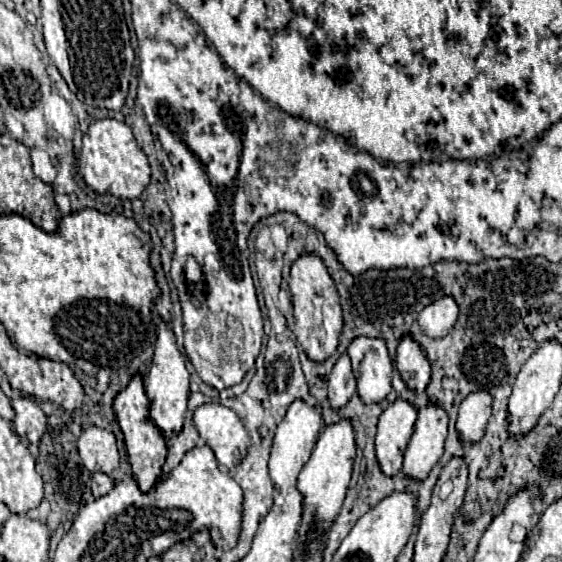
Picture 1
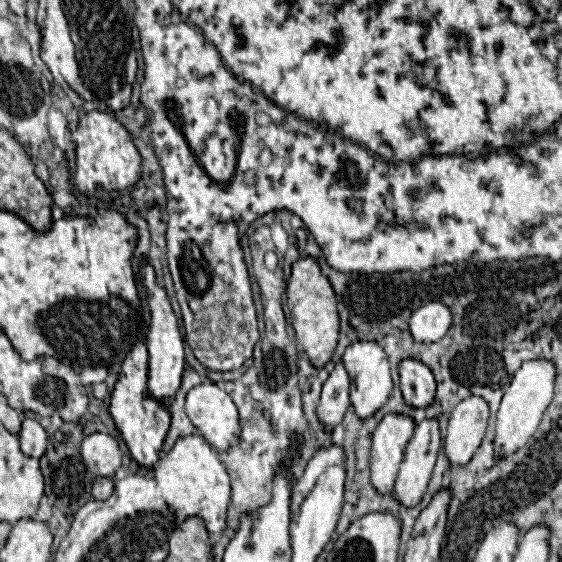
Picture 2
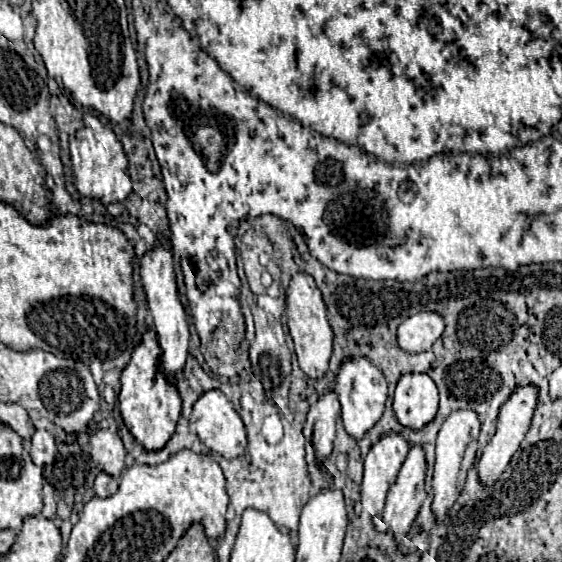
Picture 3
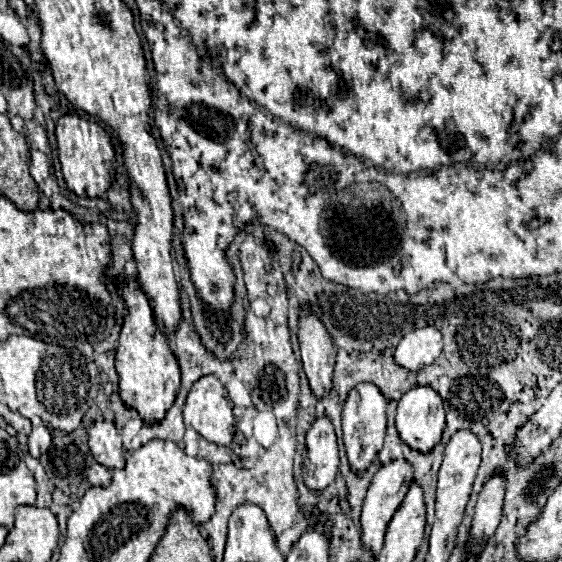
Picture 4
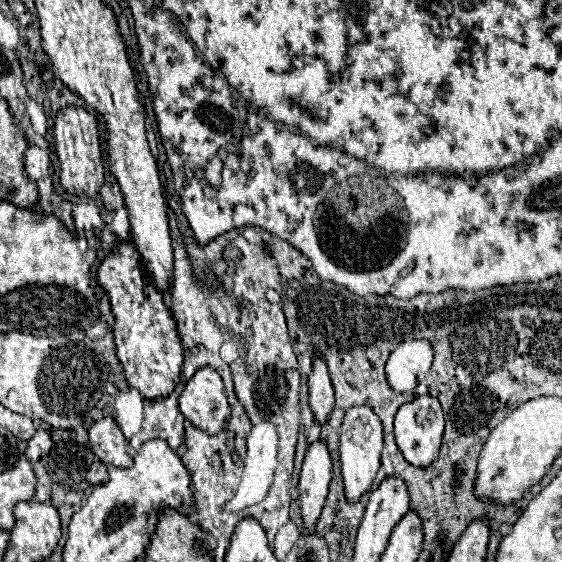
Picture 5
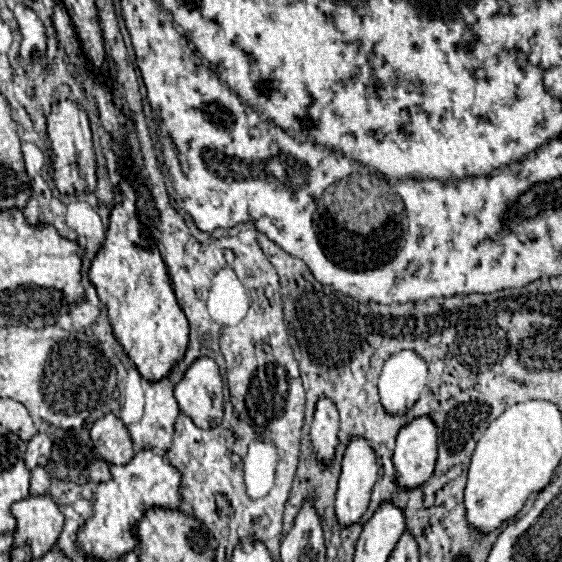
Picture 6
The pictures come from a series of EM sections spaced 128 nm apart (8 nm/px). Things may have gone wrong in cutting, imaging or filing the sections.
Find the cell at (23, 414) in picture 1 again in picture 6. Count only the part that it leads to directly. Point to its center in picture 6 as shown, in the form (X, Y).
(39, 451)

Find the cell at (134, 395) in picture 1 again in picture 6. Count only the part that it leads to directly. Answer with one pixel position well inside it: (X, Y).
(133, 283)

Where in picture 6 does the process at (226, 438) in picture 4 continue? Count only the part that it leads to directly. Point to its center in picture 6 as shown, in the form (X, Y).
(200, 394)

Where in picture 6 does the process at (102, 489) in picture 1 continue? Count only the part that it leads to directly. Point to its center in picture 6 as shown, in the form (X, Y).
(99, 472)

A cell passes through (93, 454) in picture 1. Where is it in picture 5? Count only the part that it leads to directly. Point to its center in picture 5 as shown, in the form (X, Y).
(110, 446)

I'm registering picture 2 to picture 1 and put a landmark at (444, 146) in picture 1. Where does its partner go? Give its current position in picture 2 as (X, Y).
(443, 139)

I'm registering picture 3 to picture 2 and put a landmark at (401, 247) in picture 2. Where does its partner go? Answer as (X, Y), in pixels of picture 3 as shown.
(396, 247)

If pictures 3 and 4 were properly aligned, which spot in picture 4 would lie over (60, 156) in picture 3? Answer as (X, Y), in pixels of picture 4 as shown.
(54, 149)

